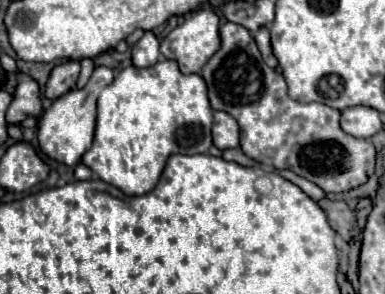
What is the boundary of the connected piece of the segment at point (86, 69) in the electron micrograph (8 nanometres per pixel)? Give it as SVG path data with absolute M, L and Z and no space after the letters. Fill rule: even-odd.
M84 59L84 61L82 61L82 73L80 73L80 77L78 77L78 89L82 89L82 87L88 83L92 71L94 71L94 61L92 61L92 59Z

